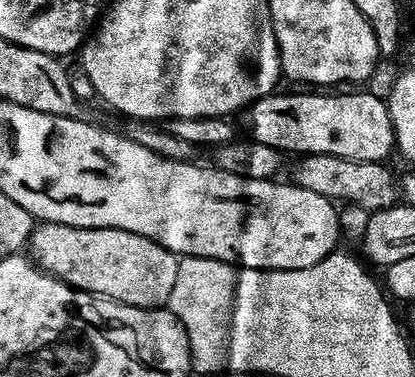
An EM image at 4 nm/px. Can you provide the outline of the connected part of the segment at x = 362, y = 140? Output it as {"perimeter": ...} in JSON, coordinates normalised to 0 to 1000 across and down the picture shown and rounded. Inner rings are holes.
{"perimeter":[[[660,247],[639,252],[631,263],[617,263],[612,273],[600,276],[588,297],[590,326],[600,334],[598,366],[614,377],[631,377],[634,385],[658,387],[663,398],[694,406],[694,401],[718,401],[718,414],[733,416],[740,411],[805,411],[807,416],[827,416],[846,427],[894,427],[896,432],[916,432],[935,424],[937,408],[949,408],[952,371],[947,366],[947,324],[937,308],[937,289],[925,260],[918,263],[908,252],[675,252]]]}

